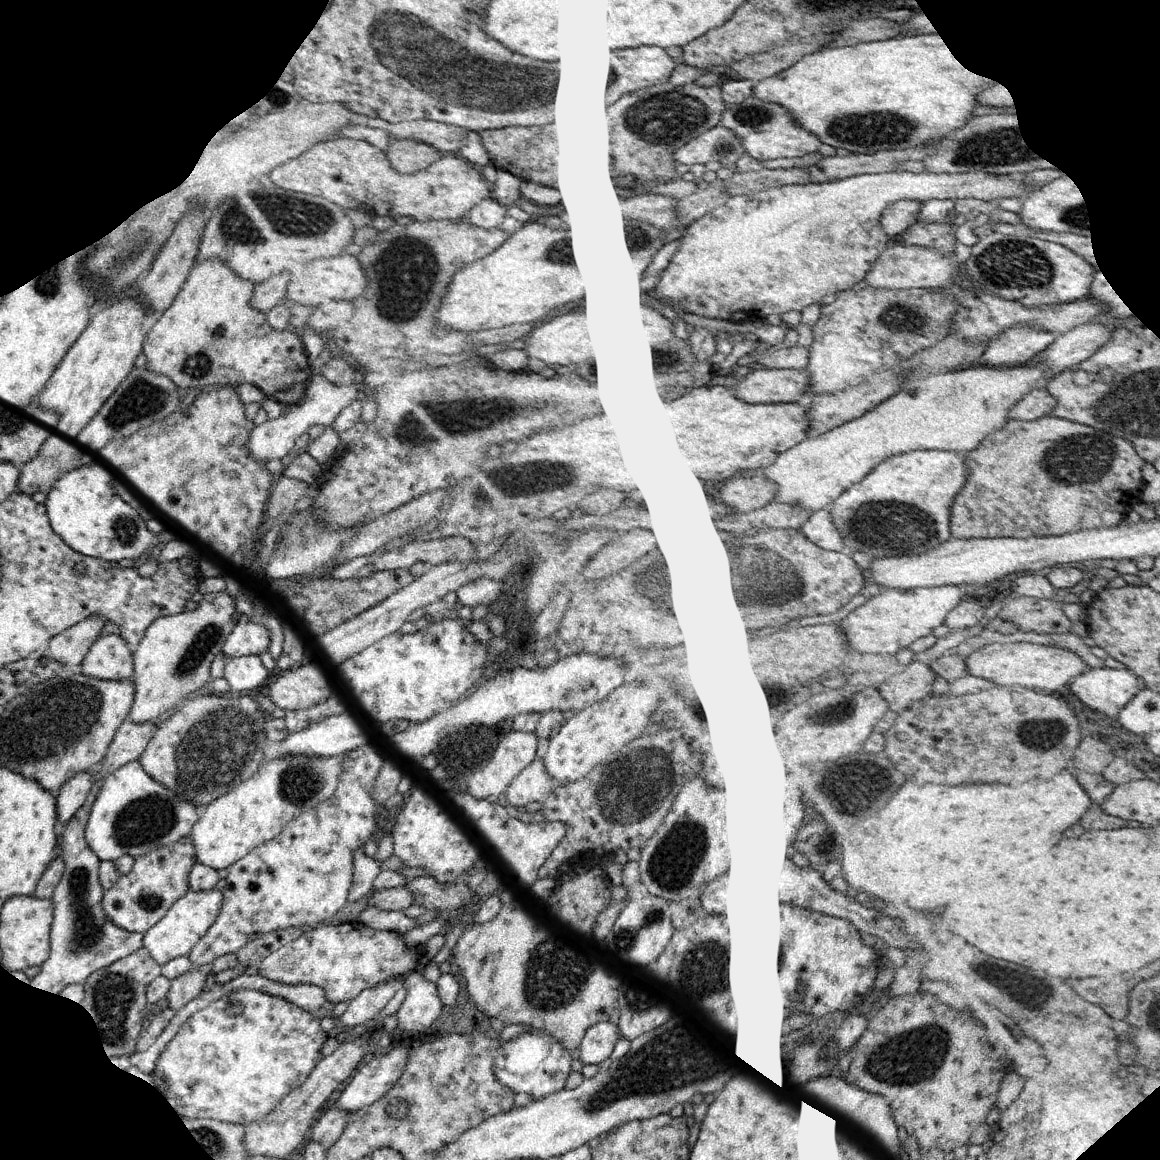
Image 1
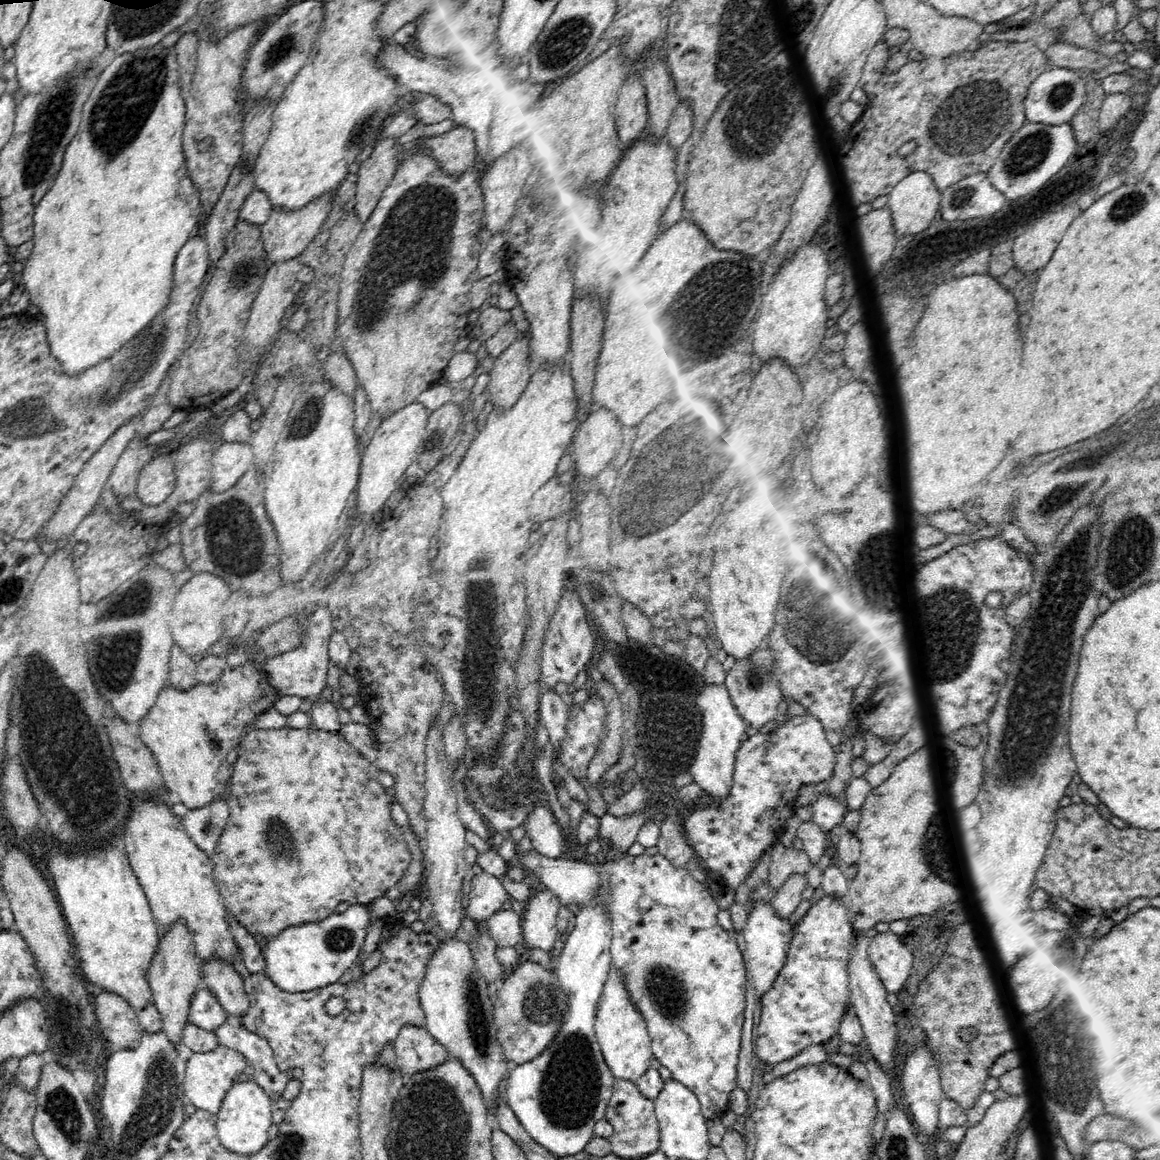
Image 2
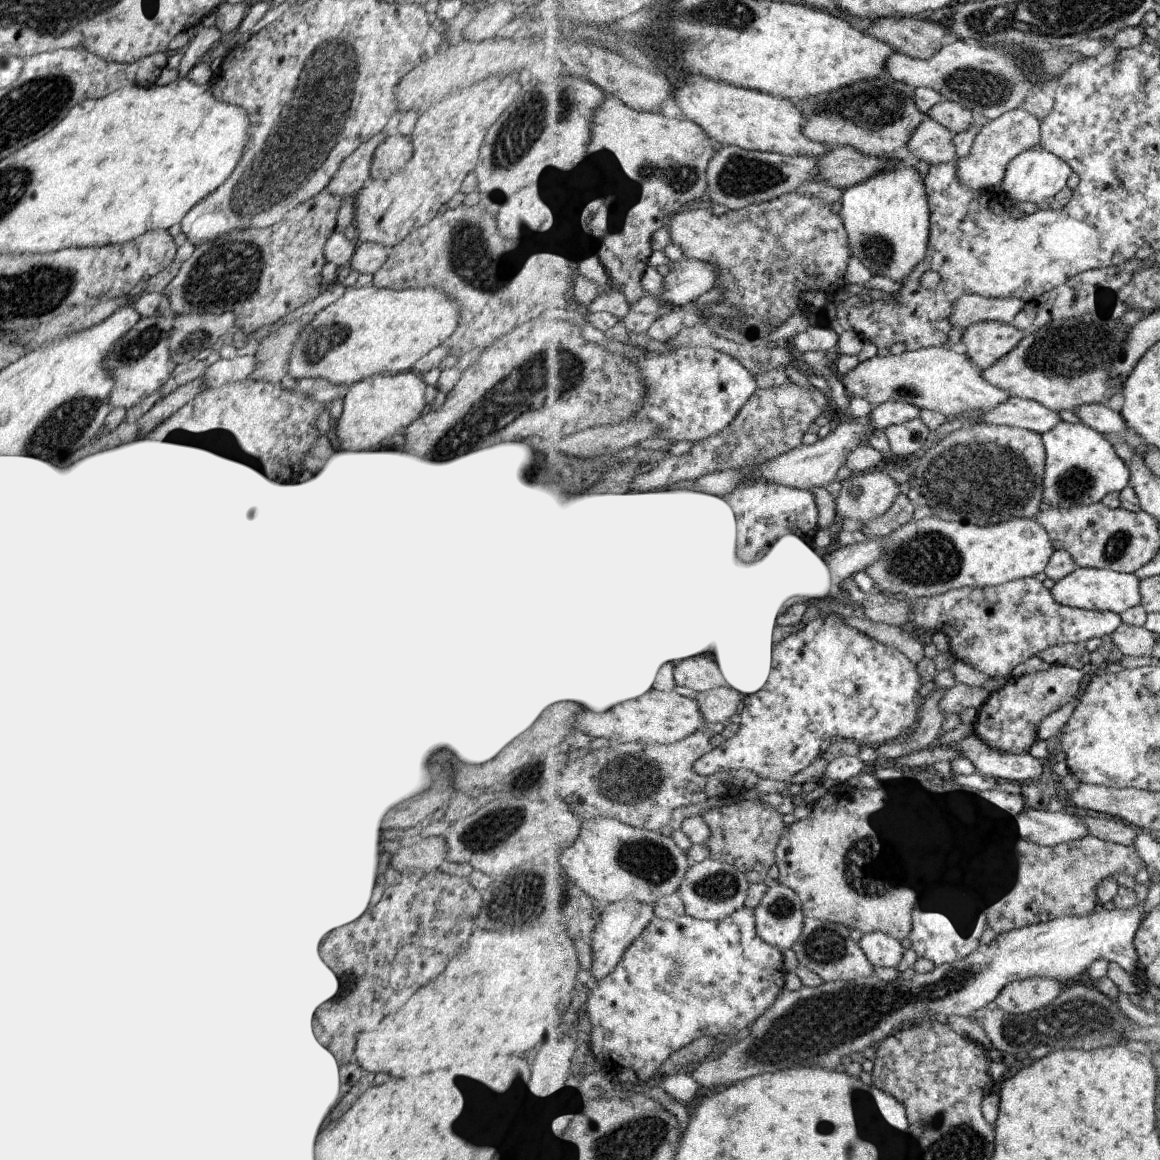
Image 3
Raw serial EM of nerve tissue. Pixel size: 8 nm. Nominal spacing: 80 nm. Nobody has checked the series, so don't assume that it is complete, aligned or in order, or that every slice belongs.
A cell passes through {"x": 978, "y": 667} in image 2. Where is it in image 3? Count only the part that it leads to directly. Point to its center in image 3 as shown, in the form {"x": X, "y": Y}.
{"x": 685, "y": 979}

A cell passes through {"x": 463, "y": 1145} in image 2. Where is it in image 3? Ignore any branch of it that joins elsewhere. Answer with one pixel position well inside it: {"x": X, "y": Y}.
{"x": 1064, "y": 365}

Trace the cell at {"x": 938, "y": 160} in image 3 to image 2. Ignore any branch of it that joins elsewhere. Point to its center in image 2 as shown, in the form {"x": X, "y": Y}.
{"x": 206, "y": 1012}

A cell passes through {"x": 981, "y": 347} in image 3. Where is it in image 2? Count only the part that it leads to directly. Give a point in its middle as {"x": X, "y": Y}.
{"x": 416, "y": 1052}

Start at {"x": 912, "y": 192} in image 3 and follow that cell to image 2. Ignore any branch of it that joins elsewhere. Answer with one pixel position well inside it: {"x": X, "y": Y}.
{"x": 306, "y": 958}

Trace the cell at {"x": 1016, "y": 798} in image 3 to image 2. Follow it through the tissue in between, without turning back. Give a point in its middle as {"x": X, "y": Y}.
{"x": 894, "y": 961}

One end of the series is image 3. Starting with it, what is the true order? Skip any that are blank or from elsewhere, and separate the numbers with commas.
3, 1, 2

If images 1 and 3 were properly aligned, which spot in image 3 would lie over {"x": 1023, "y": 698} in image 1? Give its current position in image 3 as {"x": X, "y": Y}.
{"x": 339, "y": 944}

